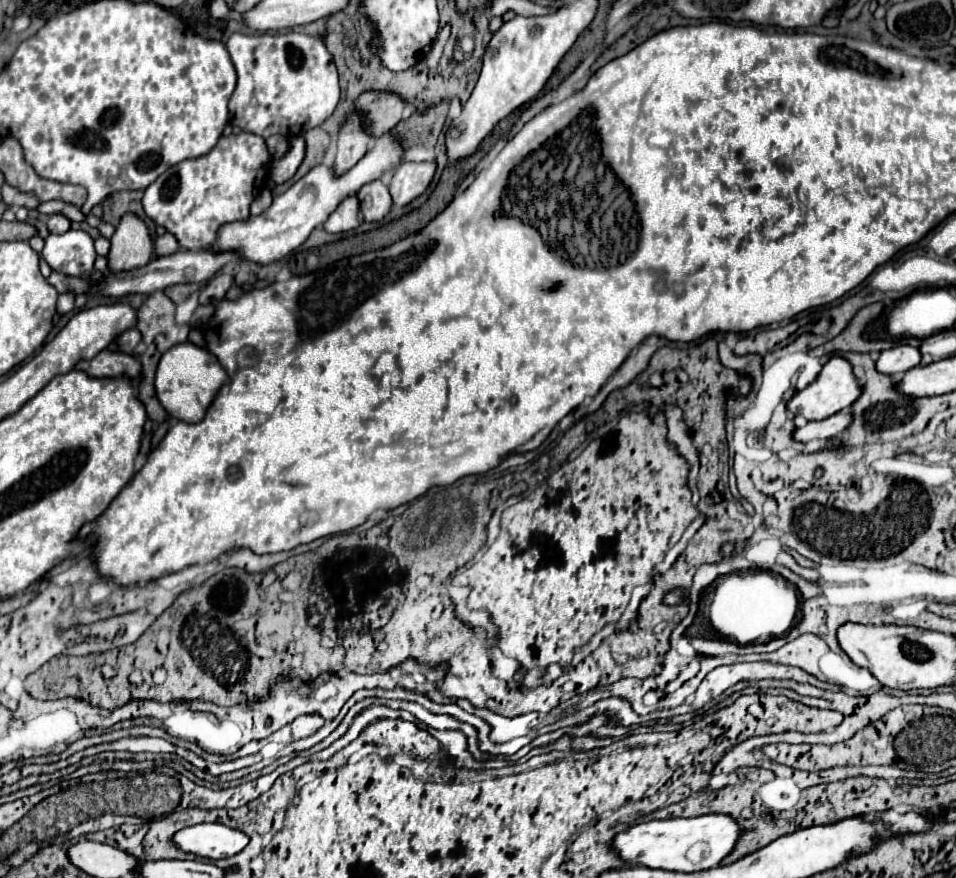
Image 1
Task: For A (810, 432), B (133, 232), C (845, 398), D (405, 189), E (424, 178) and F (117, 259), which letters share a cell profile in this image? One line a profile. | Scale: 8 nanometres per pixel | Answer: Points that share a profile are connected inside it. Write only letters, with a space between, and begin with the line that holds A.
A
B F
C
D E

